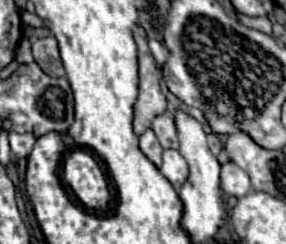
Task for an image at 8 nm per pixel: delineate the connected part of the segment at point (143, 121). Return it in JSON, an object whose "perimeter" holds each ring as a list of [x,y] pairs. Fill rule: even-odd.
{"perimeter":[[[135,27],[133,31],[137,49],[139,49],[139,97],[135,103],[135,119],[133,129],[135,135],[141,135],[151,127],[157,115],[163,115],[167,109],[167,99],[161,93],[161,73],[153,61],[153,55],[147,47],[147,33],[143,27]]]}

